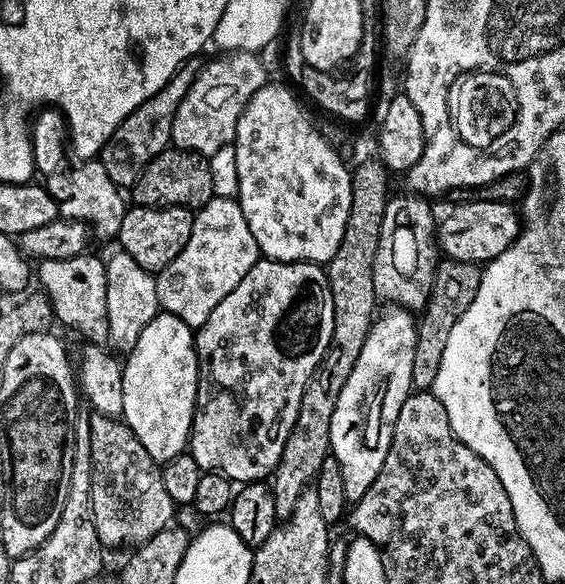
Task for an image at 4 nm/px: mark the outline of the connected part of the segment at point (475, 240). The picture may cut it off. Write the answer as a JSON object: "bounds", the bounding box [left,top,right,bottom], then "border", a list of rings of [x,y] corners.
{"bounds":[436,201,520,264],"border":[[[459,201],[446,215],[441,215],[436,226],[436,241],[439,251],[452,261],[470,261],[477,264],[491,262],[518,238],[520,214],[511,203]]]}

